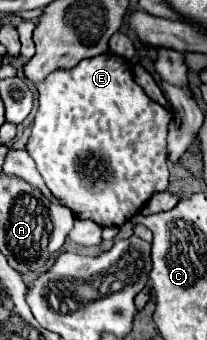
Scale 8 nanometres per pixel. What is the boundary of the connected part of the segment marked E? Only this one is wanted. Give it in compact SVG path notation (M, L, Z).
M115 53L83 59L73 69L57 69L37 85L39 109L31 125L27 153L35 159L37 171L47 187L79 219L91 219L101 227L121 227L155 195L167 189L167 133L173 113L149 99L133 81L129 61Z

